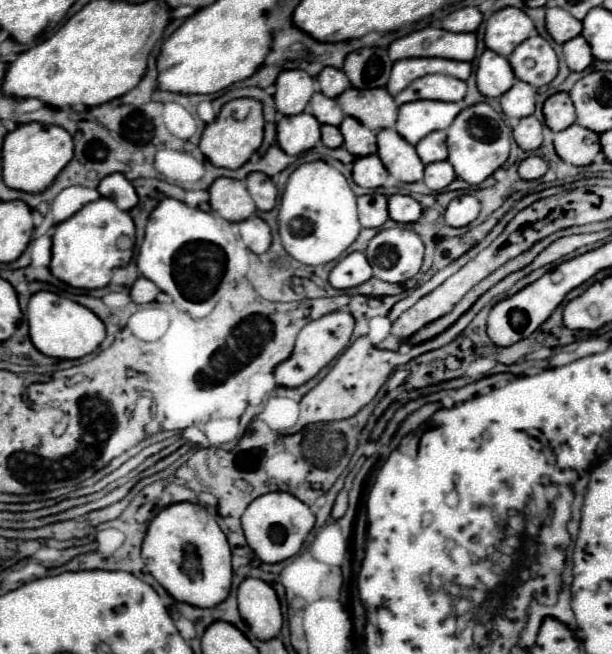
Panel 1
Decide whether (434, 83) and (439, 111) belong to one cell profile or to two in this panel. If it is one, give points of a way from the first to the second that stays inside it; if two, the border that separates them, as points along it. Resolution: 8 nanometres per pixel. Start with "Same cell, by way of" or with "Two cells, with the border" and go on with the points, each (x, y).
Two cells, with the border (400, 107), (403, 104), (408, 104), (409, 102), (416, 102), (419, 100), (426, 99), (443, 102), (455, 102)

